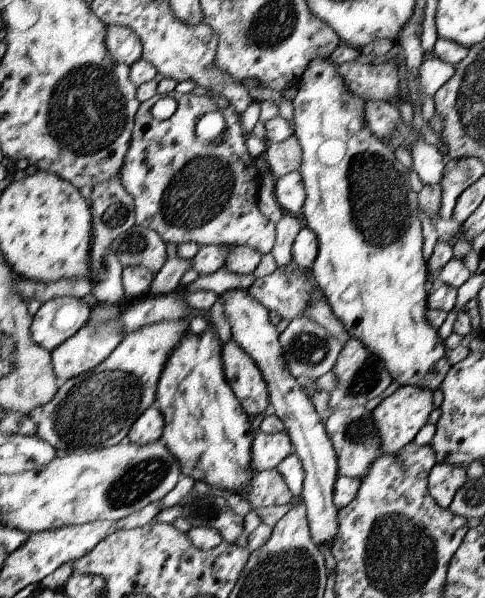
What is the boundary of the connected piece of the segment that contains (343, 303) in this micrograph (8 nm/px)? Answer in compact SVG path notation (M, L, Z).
M331 56L327 58L313 58L309 62L309 66L305 68L305 72L301 79L296 83L298 92L295 94L293 102L294 108L294 135L301 146L301 168L299 172L302 176L303 185L306 193L306 200L302 210L302 221L304 226L315 232L318 239L318 254L317 259L312 265L313 276L315 281L319 284L319 288L323 290L323 295L329 304L335 318L343 324L343 328L349 332L349 336L357 338L361 342L367 352L372 356L377 356L385 366L387 372L391 374L393 382L397 382L401 387L403 386L421 386L421 388L429 388L429 390L436 391L443 383L447 372L451 369L452 363L449 358L445 356L446 346L442 339L439 338L438 330L435 330L429 322L427 322L427 274L428 261L423 257L423 233L422 224L419 221L418 208L418 194L413 192L410 183L410 170L407 164L403 164L396 158L396 154L391 148L382 141L377 139L371 130L367 127L365 121L365 100L359 96L355 96L349 88L345 78L339 74L341 64L336 64Z

